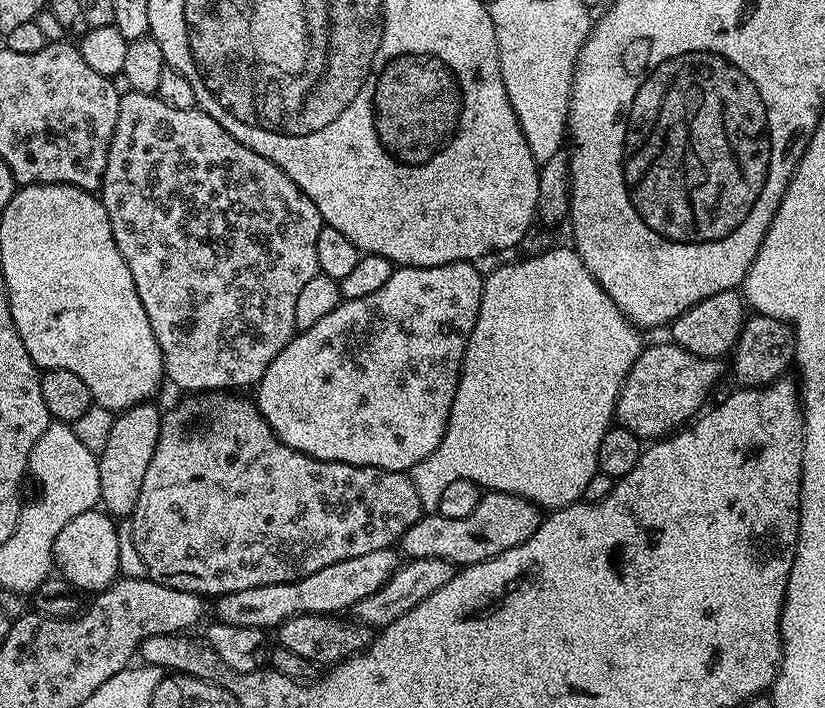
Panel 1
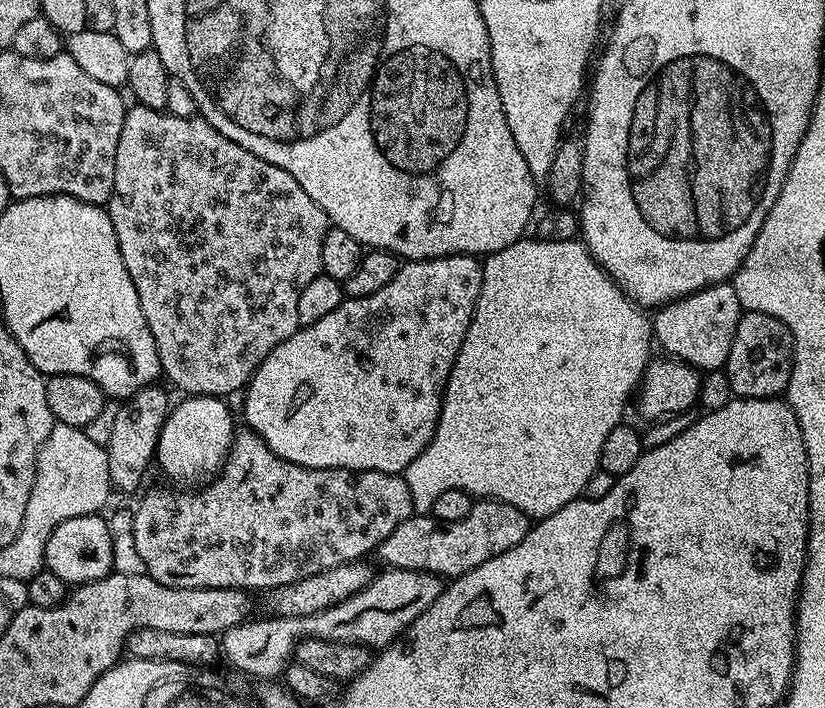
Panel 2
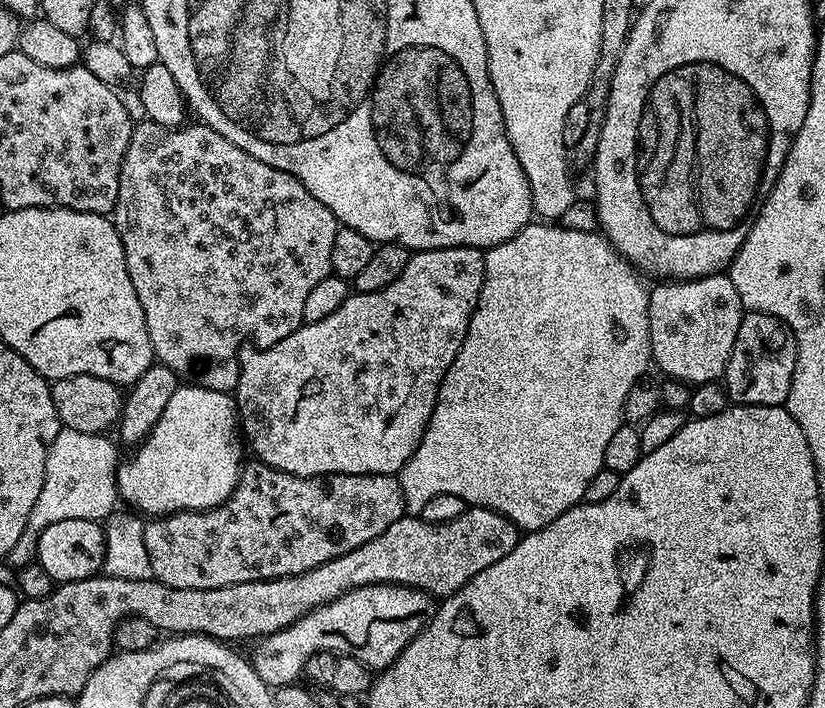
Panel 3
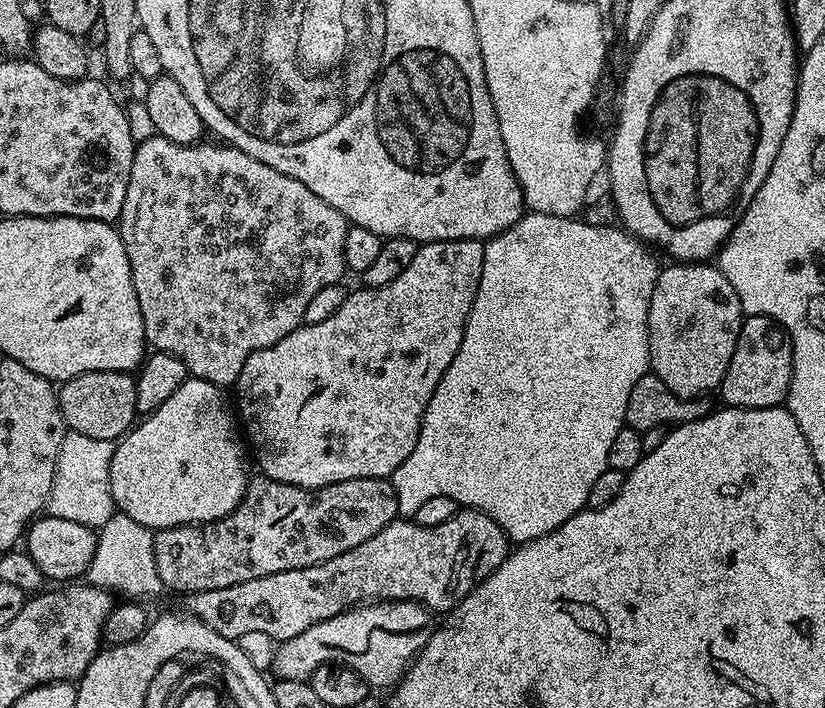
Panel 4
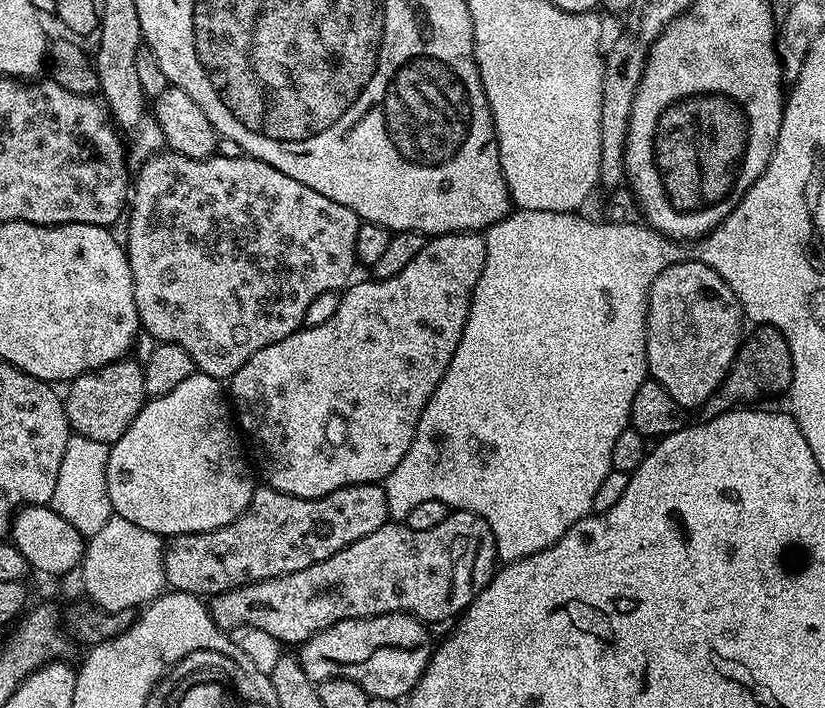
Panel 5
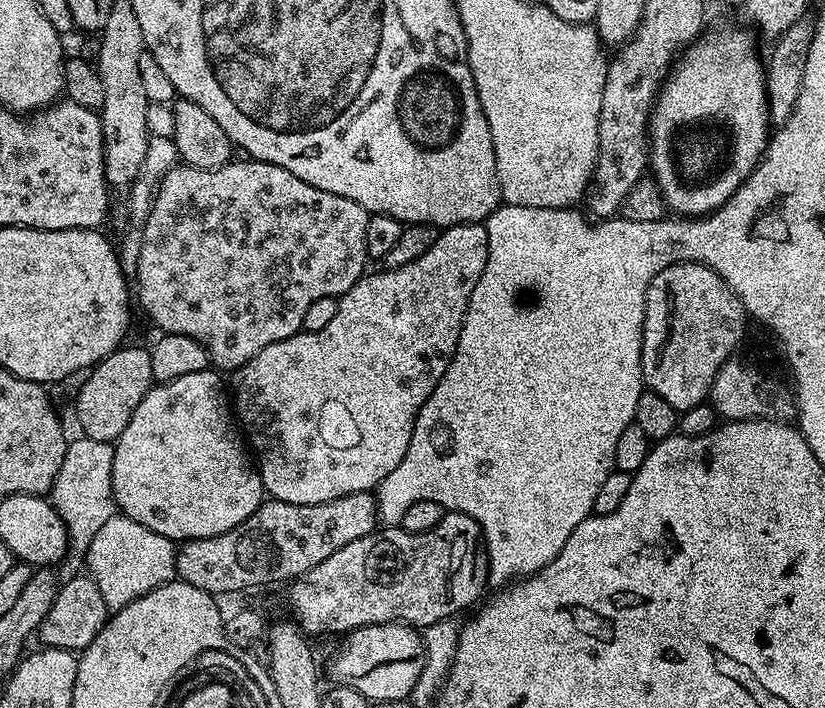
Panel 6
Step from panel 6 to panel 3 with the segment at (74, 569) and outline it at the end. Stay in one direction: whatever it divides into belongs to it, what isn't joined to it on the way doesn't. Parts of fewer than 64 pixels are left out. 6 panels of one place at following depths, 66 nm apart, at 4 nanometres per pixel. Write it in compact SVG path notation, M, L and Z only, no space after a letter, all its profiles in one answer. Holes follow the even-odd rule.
M61 427L47 452L46 476L38 501L27 519L27 528L18 538L7 561L16 568L33 563L36 557L37 539L46 526L54 522L69 521L70 518L103 521L115 511L119 501L116 488L116 469L119 467L120 454L117 445L108 440L108 436L96 433L85 434L82 431Z

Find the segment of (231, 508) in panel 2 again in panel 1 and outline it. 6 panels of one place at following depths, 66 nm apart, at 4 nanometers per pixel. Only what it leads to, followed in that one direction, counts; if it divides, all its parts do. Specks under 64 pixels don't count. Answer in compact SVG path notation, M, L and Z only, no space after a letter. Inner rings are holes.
M224 390L188 394L177 408L163 413L158 442L154 446L154 458L150 458L146 478L142 478L142 494L138 494L138 502L130 517L134 547L142 558L147 579L162 586L170 586L174 590L197 592L205 598L219 598L230 592L270 586L272 583L294 583L306 578L306 574L314 574L314 570L322 570L322 566L342 562L342 558L358 558L358 554L370 554L370 550L393 547L406 530L410 530L410 526L420 520L422 509L418 490L414 490L414 482L408 472L391 472L374 466L330 462L302 454L283 444L266 422L266 418L262 418L255 403L251 399L243 400L240 396L243 395L229 394Z

